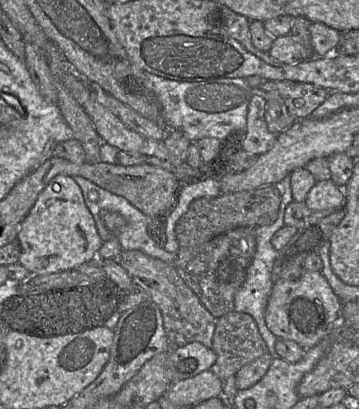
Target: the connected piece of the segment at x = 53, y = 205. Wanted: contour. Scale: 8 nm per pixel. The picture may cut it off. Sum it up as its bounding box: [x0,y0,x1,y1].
[17,175,104,275]

